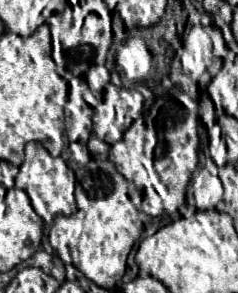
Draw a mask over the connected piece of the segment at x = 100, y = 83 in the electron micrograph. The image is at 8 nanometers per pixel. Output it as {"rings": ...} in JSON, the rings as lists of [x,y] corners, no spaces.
{"rings":[[[94,65],[94,67],[90,67],[90,71],[86,75],[86,81],[88,81],[92,91],[102,91],[104,85],[110,81],[110,73],[106,71],[104,65]]]}

